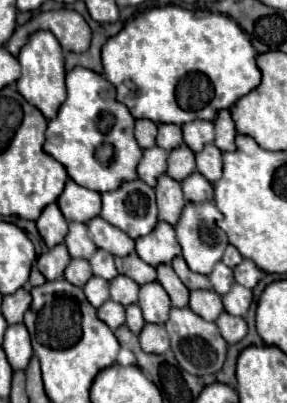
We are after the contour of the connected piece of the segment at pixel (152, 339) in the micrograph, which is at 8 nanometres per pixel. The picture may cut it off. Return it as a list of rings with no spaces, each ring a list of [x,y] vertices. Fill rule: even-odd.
[[[147,323],[139,335],[139,343],[141,349],[147,353],[155,353],[161,355],[169,349],[169,339],[167,339],[167,331],[163,325],[151,325]]]

